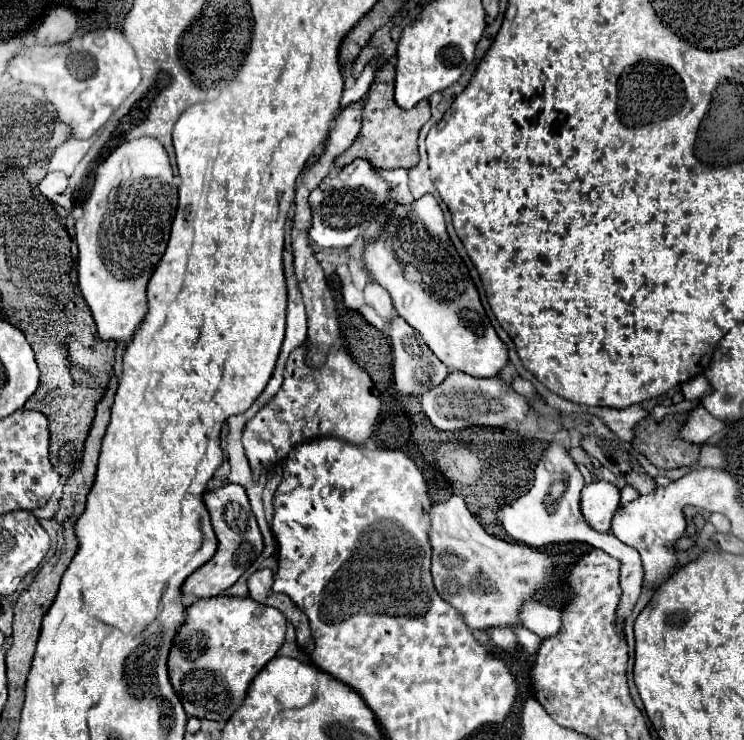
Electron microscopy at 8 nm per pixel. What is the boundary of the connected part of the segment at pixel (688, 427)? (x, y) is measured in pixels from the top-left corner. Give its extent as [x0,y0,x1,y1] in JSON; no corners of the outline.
[680,406,724,444]

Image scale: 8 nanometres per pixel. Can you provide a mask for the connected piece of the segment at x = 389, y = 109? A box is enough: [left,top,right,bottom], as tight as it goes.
[334,62,430,170]

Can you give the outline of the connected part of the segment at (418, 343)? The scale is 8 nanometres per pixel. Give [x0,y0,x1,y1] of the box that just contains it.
[390,316,448,396]

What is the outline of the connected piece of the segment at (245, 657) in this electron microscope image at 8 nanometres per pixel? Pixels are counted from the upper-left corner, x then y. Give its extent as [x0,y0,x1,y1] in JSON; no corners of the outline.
[168,596,286,722]

